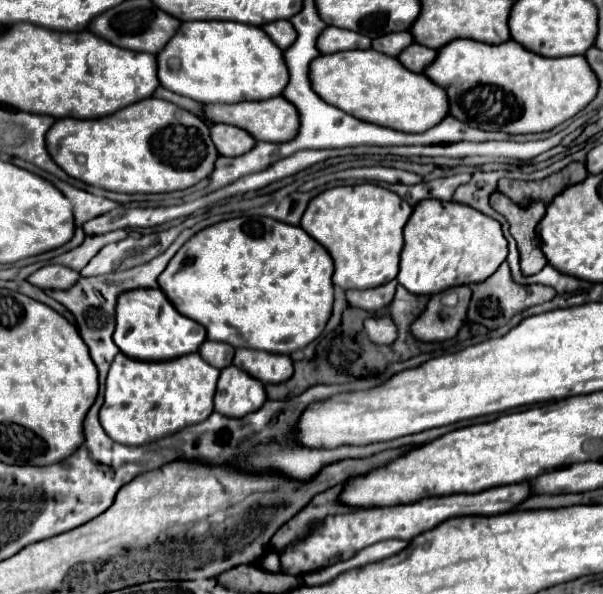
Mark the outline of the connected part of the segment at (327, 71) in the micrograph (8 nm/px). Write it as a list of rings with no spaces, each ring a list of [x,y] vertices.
[[[351,50],[337,54],[323,54],[311,62],[311,86],[313,90],[329,104],[341,108],[343,112],[365,120],[375,122],[385,128],[393,128],[399,132],[425,132],[439,124],[449,114],[449,96],[447,90],[431,82],[425,74],[409,72],[397,58],[383,56],[375,50]]]

